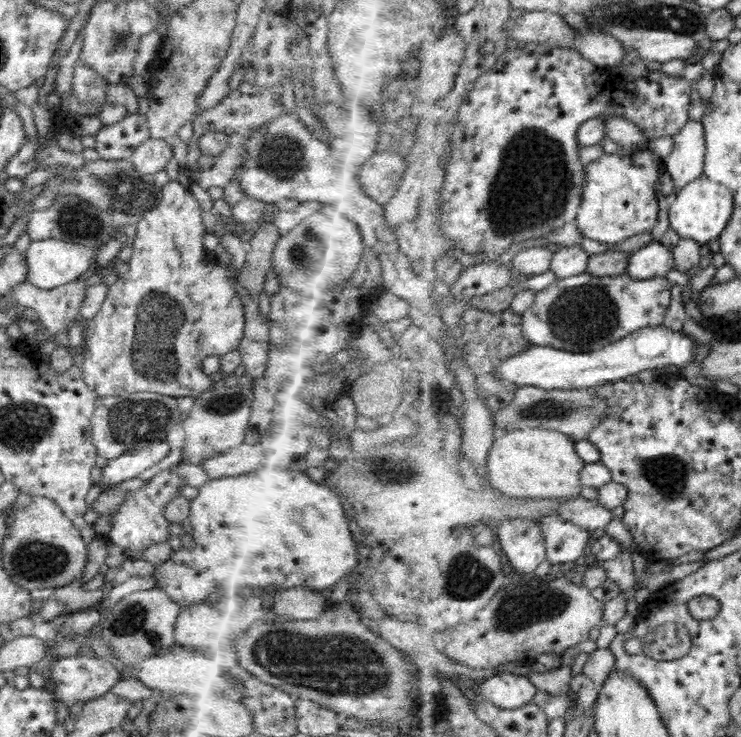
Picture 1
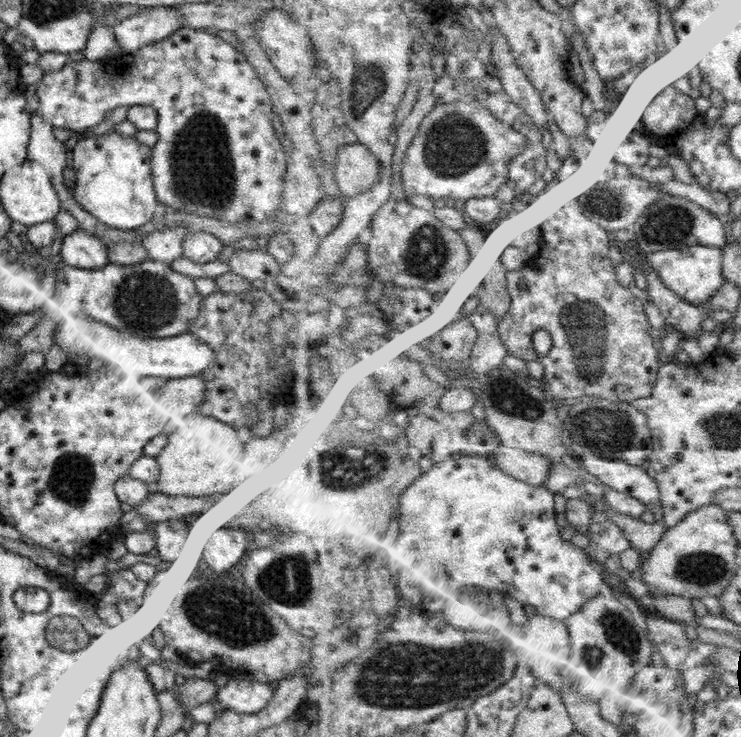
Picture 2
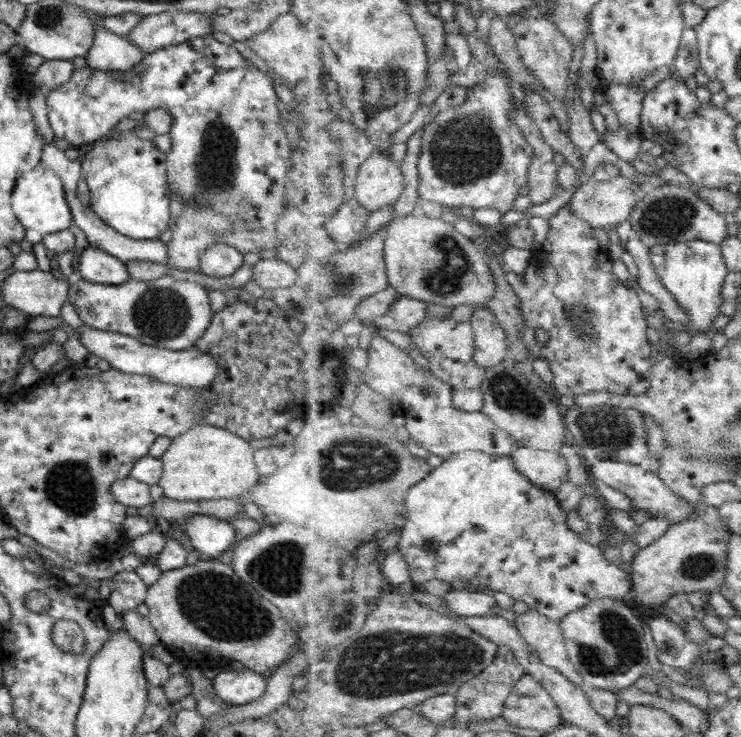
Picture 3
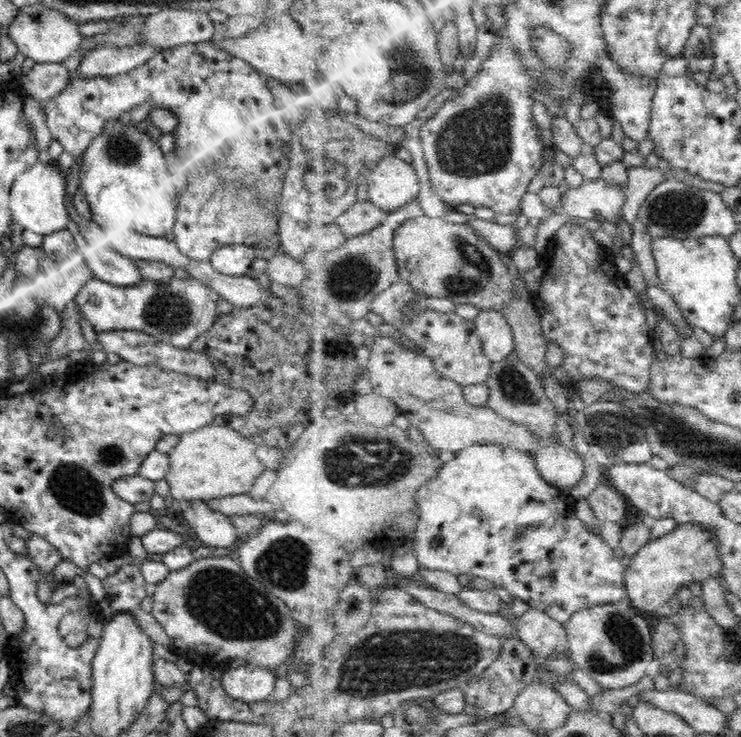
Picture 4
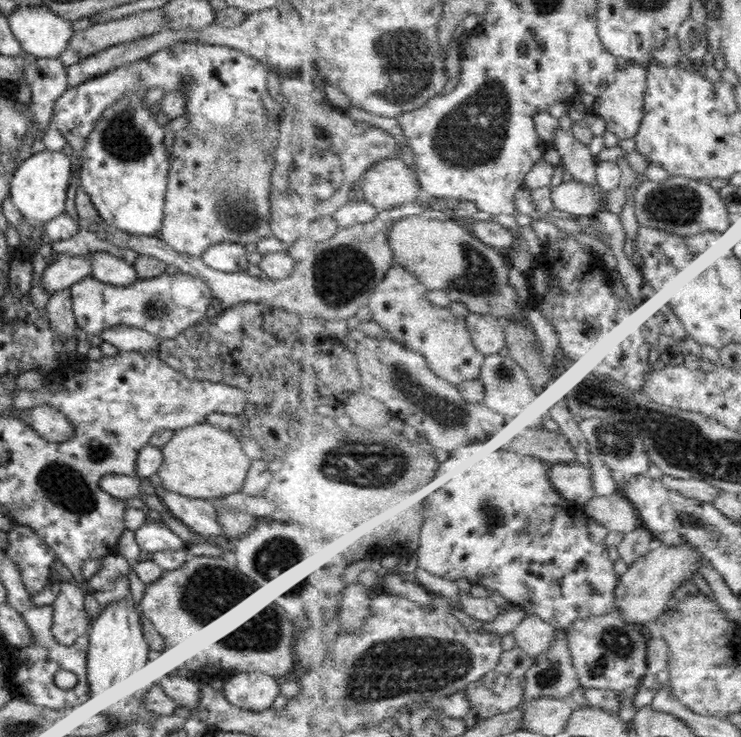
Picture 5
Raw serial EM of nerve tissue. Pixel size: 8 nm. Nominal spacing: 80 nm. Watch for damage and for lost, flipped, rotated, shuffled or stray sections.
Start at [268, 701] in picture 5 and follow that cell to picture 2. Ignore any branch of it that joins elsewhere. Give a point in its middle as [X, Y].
[243, 696]

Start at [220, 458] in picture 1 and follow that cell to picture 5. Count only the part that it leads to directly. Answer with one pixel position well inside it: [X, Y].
[575, 483]

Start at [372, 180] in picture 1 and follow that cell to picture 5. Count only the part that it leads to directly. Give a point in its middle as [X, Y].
[390, 184]

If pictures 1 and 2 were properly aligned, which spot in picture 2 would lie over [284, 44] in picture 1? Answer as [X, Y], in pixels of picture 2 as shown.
[449, 41]

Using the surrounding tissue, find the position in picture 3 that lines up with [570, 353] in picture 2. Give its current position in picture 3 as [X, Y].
[569, 352]

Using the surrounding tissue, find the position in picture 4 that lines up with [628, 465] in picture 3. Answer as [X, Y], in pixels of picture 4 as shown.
[633, 462]

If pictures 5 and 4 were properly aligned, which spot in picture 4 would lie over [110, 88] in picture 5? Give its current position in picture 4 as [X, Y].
[108, 95]

